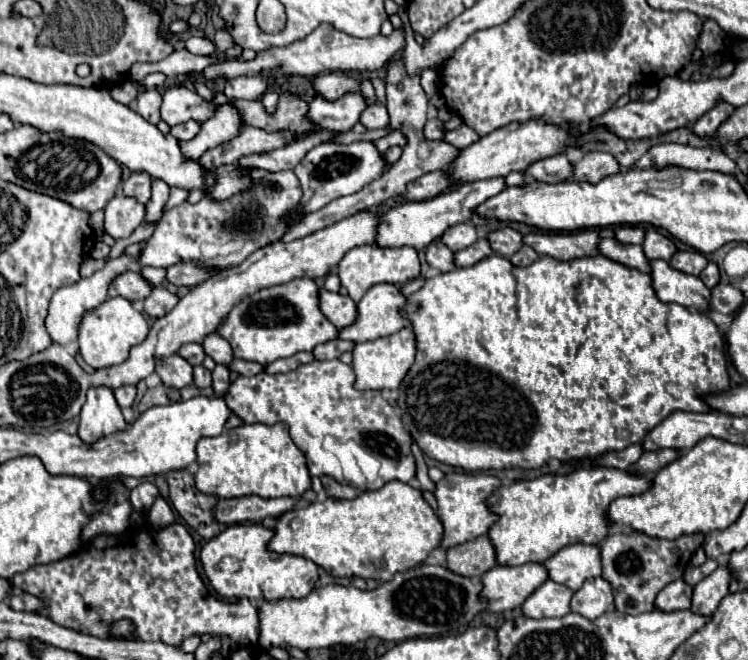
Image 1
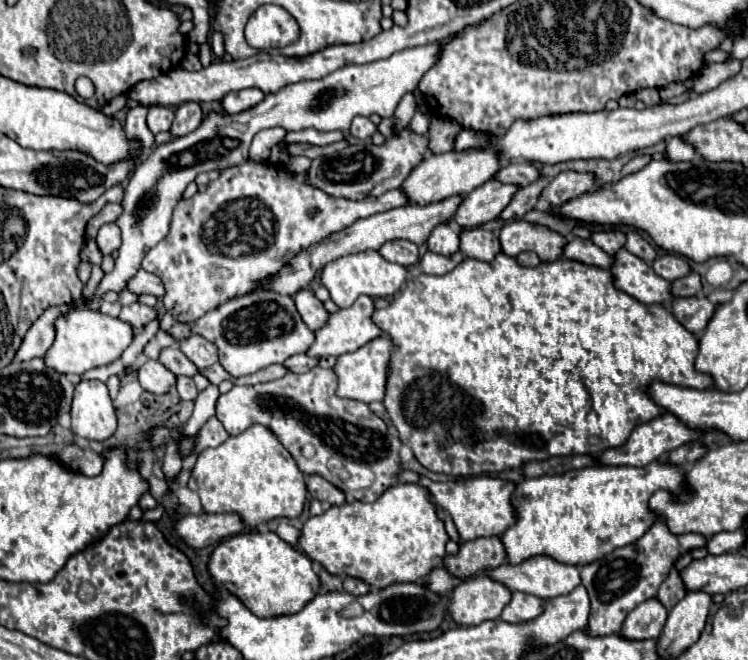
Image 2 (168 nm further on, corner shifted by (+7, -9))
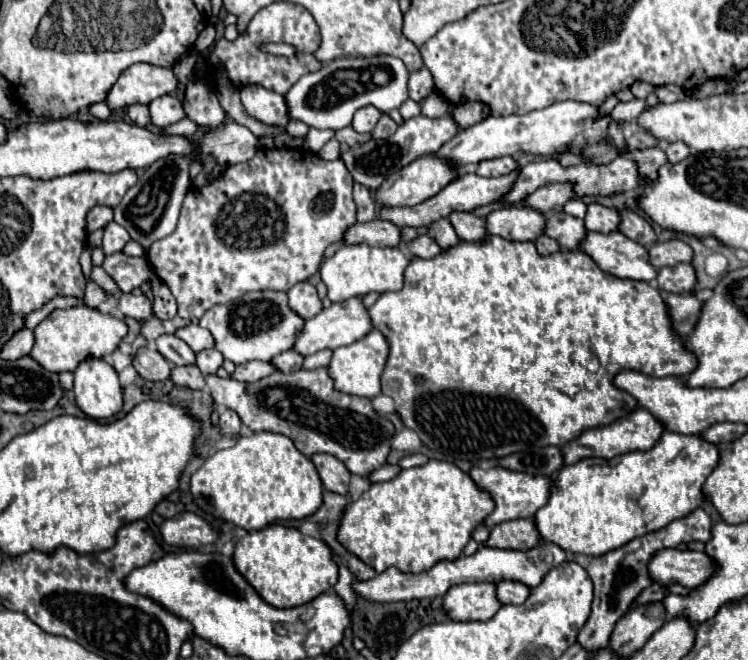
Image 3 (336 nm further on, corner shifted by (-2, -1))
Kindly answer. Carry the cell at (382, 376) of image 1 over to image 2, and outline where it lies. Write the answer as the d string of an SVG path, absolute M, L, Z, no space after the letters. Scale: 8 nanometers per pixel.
M380 336L356 352L342 354L334 366L334 372L338 374L336 394L340 398L352 398L352 400L360 400L366 404L370 404L374 400L382 400L384 392L386 392L386 384L388 384L388 360L390 360L390 354L394 348L396 348L396 344L392 344L392 340L388 340L388 336Z

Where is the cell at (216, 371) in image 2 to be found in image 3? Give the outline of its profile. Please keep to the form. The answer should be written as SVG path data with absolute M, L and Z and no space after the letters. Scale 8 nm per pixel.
M209 348L205 352L197 352L195 364L203 374L215 374L217 368L223 364L223 356L215 348Z

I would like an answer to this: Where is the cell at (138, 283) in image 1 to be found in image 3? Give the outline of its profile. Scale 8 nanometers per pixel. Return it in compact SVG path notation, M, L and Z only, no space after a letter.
M93 266L93 270L91 270L91 280L95 282L95 284L99 284L105 292L109 292L111 296L119 296L121 292L119 292L119 288L117 288L117 284L113 282L113 278L101 268L101 266Z

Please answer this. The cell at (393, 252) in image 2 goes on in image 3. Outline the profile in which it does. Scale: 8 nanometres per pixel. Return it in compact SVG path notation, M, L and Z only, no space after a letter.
M375 218L371 222L355 222L345 230L343 236L347 246L367 244L367 246L399 246L399 228L387 220Z

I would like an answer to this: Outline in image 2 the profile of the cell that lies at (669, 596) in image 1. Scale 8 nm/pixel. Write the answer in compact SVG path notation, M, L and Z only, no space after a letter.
M656 598L646 600L644 604L636 606L628 614L620 634L630 640L658 638L660 632L664 630L666 618L668 618L668 610L664 608L664 604L660 604L660 600L656 600Z

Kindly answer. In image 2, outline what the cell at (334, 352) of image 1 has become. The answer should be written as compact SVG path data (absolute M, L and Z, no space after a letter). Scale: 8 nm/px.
M296 354L296 356L288 358L288 360L284 362L284 366L286 366L290 372L300 374L300 372L308 372L308 370L312 370L314 366L318 366L318 360L320 360L320 358L316 358L316 356L308 356L308 354Z

